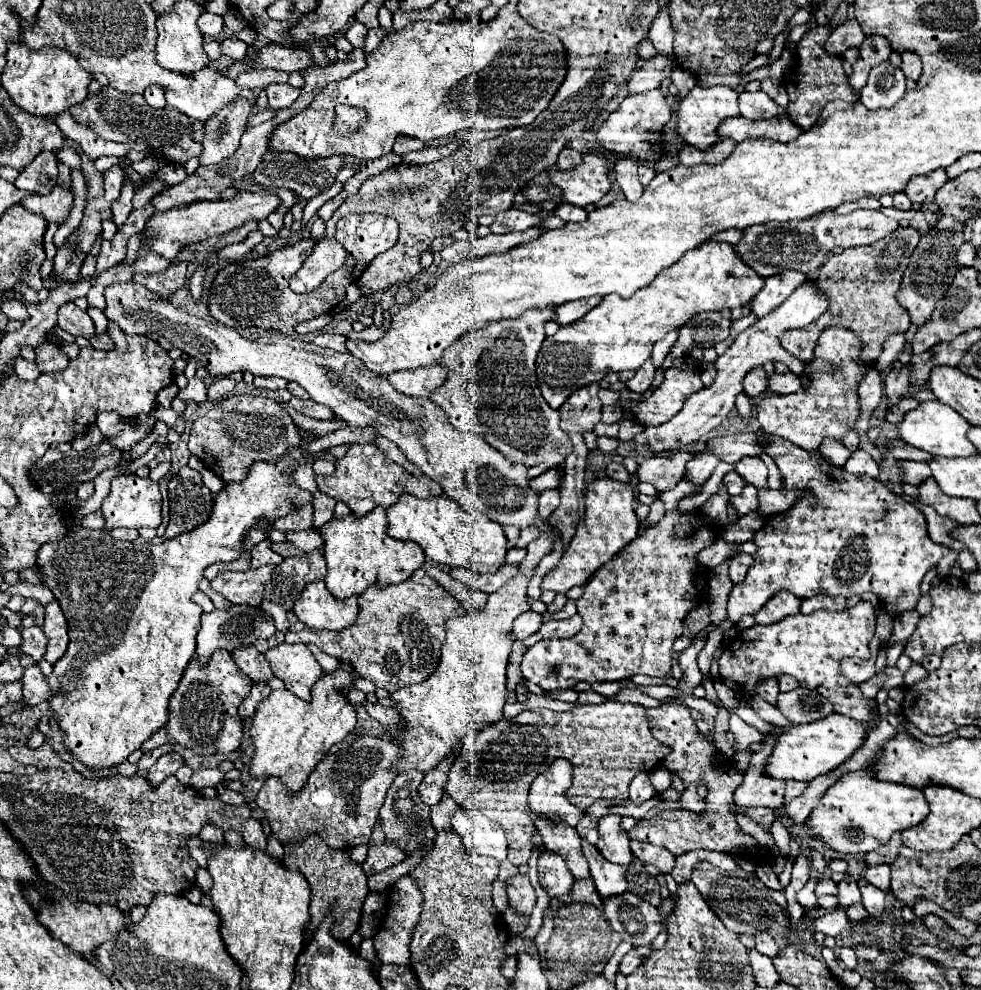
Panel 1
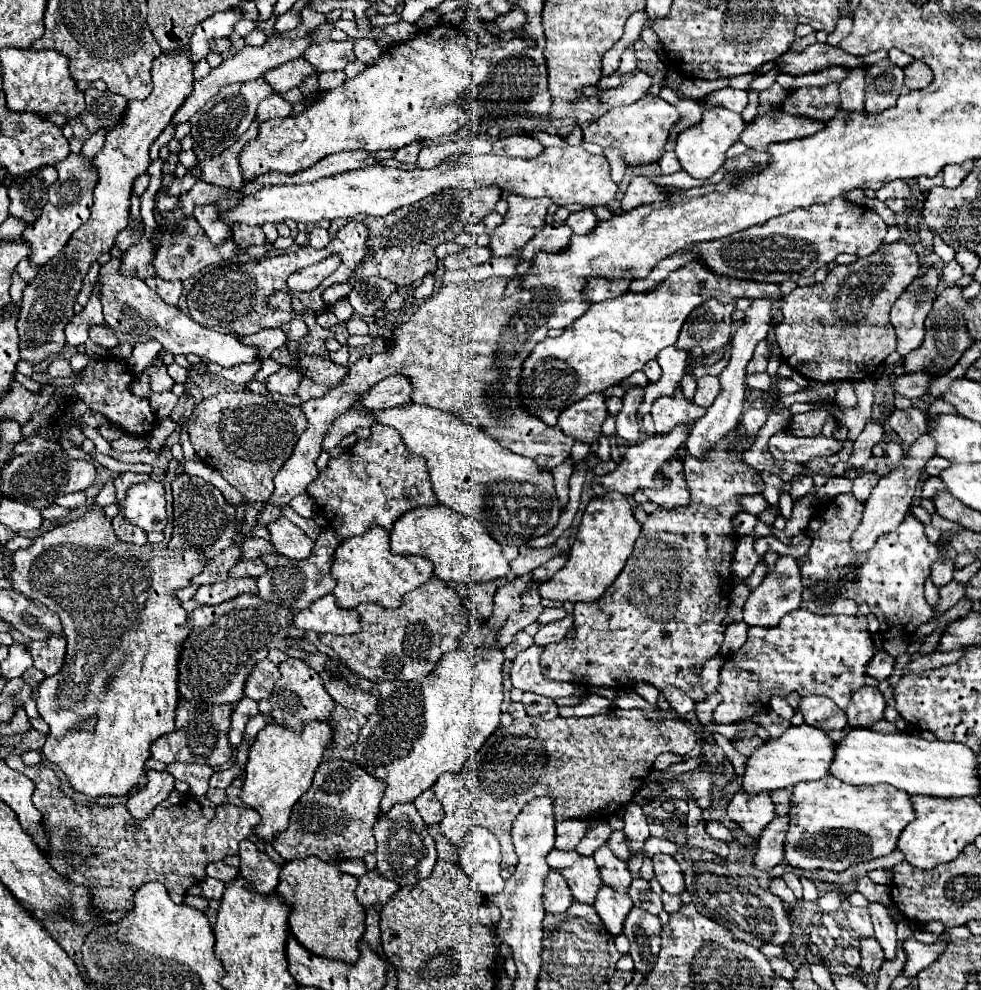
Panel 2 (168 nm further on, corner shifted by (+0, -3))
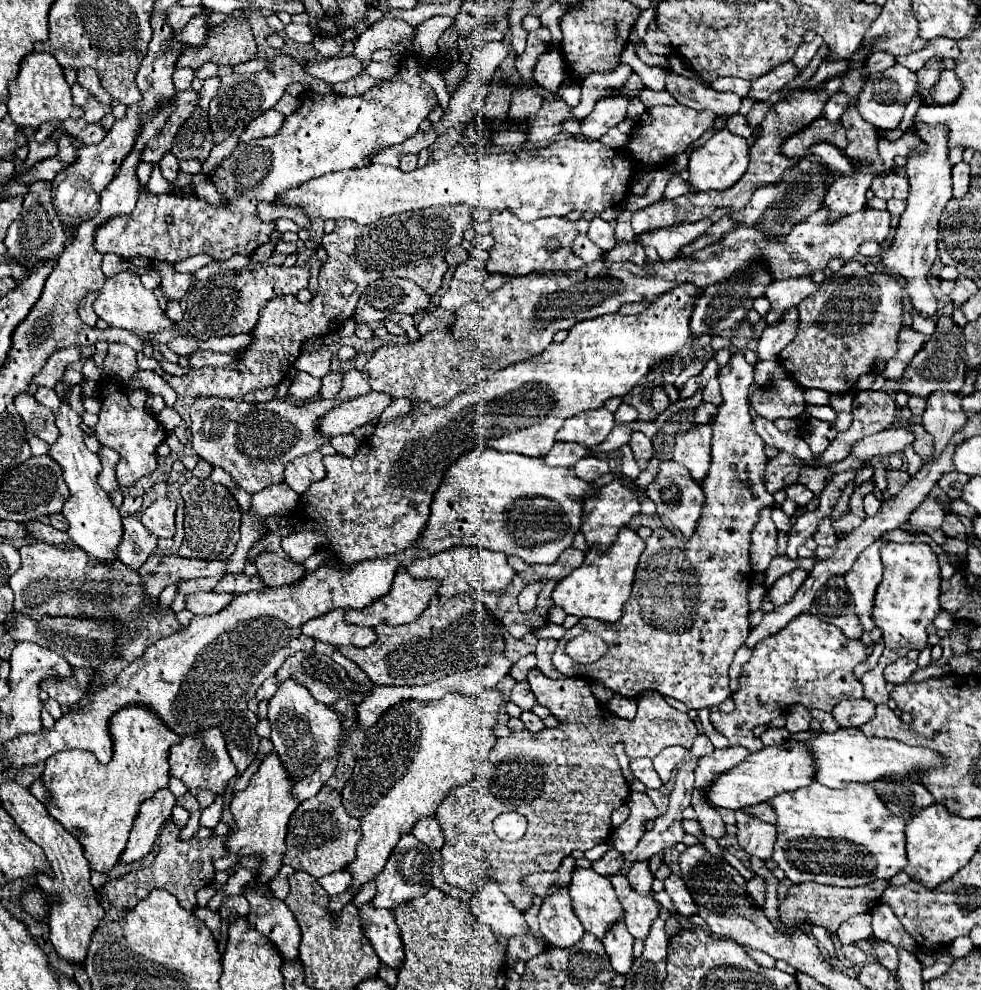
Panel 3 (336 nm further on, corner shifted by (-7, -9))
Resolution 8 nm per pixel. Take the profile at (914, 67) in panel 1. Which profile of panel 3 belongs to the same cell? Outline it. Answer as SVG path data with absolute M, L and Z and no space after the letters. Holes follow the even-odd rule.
M943 70L939 74L939 80L935 84L935 88L931 92L927 92L927 96L937 102L937 104L951 104L961 92L961 82L957 80L953 70Z

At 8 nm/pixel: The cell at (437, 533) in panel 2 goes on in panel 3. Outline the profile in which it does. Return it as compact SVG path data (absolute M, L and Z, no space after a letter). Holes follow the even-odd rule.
M455 546L451 550L433 554L429 558L415 558L407 572L413 578L437 578L441 580L439 594L441 596L455 596L461 592L471 590L503 590L515 576L515 570L507 564L507 556L503 552L483 550L475 546Z

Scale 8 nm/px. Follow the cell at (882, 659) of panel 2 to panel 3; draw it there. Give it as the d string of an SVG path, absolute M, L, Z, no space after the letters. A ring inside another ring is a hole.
M899 658L895 662L891 662L887 668L885 668L885 680L891 682L891 684L903 684L909 680L909 676L917 670L917 664L911 662L909 658Z

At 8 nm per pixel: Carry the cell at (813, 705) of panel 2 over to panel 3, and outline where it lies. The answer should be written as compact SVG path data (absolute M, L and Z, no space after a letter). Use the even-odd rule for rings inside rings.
M841 700L833 708L831 716L841 728L849 728L849 726L859 728L875 716L875 704L869 700Z

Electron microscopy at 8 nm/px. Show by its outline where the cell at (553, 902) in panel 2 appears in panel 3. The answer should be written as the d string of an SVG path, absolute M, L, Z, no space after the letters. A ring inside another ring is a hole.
M567 888L547 890L539 910L539 928L551 946L569 948L581 940L583 926L571 908L571 896Z

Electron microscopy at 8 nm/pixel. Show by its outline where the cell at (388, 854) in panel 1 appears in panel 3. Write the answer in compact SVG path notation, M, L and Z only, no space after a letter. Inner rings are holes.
M367 902L359 908L359 916L363 922L363 932L375 948L379 960L393 968L399 968L403 960L403 944L393 910L375 908L373 902Z

